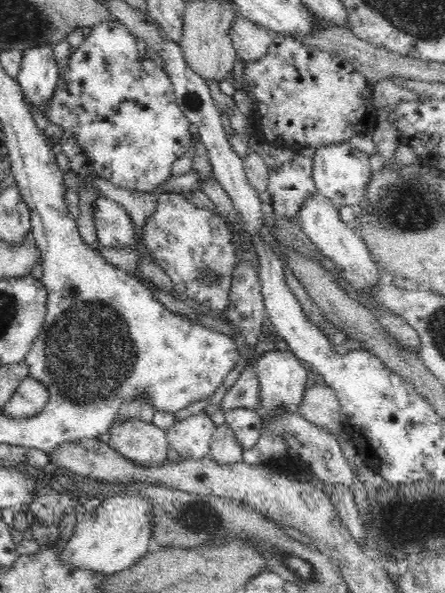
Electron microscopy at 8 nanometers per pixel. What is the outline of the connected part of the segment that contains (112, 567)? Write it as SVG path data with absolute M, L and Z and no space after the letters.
M139 495L104 497L92 513L81 511L74 533L59 549L59 560L74 568L109 576L128 569L148 553L152 528L149 499Z

